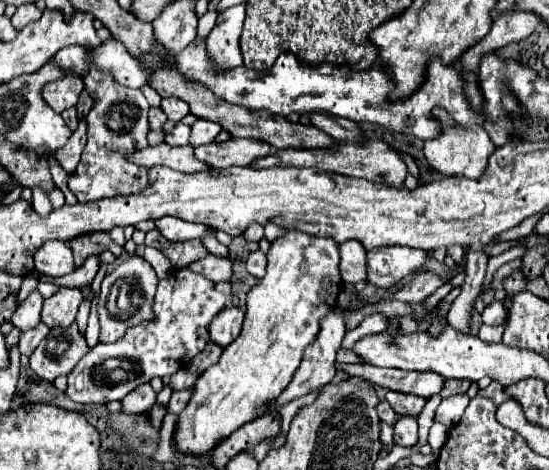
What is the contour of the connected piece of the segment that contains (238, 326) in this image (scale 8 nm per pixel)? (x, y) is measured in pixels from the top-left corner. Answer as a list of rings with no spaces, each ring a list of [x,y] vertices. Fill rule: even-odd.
[[[224,308],[212,322],[210,322],[210,340],[218,346],[226,348],[230,342],[234,342],[242,330],[244,312],[240,308]]]

